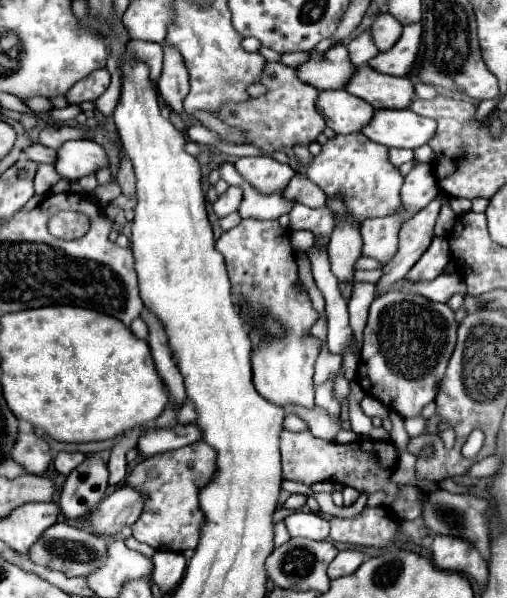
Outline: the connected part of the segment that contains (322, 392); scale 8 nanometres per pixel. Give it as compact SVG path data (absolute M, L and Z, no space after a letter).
M327 380L315 386L315 404L327 407L333 419L338 419L341 411L342 399L338 399L333 391L334 380Z

